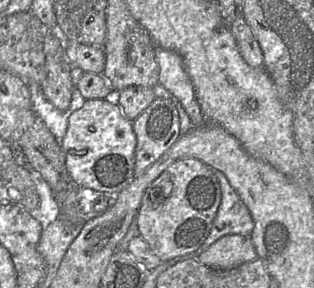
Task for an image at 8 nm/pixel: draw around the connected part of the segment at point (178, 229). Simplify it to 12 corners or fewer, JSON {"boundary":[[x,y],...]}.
{"boundary":[[176,160],[143,193],[138,236],[162,262],[206,239],[212,168]]}

